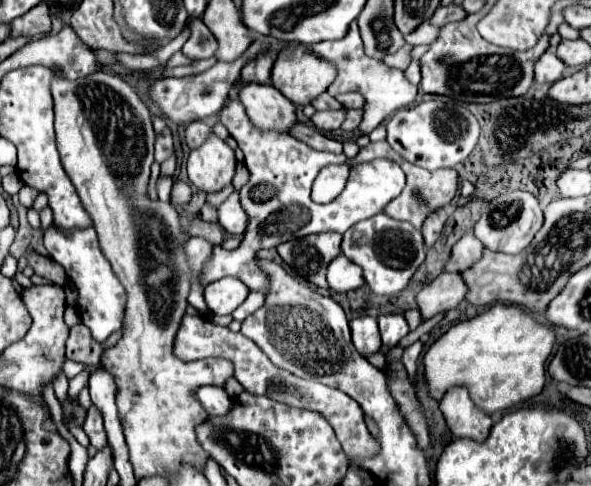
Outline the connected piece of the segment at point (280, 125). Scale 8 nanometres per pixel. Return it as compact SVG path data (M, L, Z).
M270 83L244 85L238 97L248 113L248 119L260 131L290 133L290 129L298 121L294 105Z

